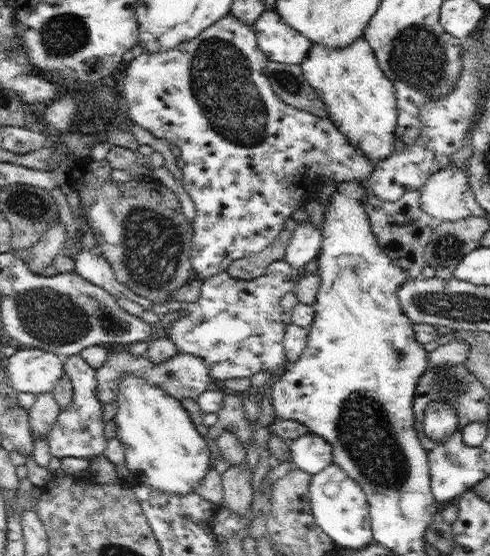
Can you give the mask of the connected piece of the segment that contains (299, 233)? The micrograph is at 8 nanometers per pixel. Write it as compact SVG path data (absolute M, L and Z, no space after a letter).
M299 221L292 233L284 260L293 268L302 270L311 261L315 260L320 252L322 234L310 221Z

